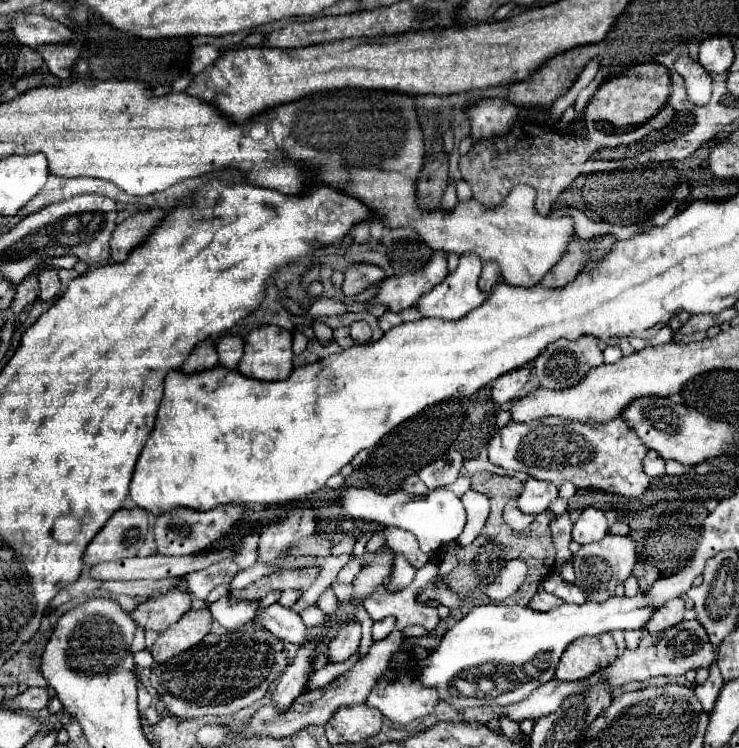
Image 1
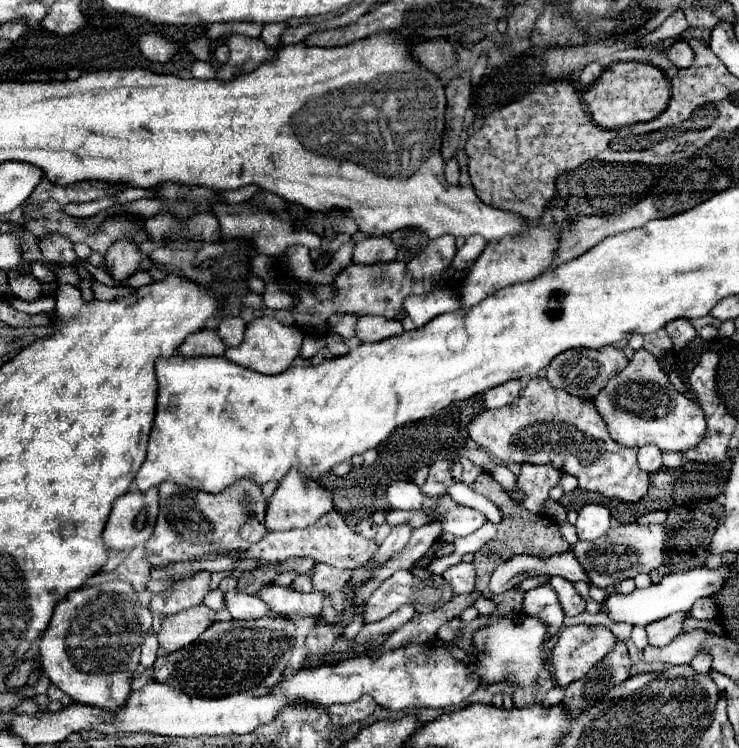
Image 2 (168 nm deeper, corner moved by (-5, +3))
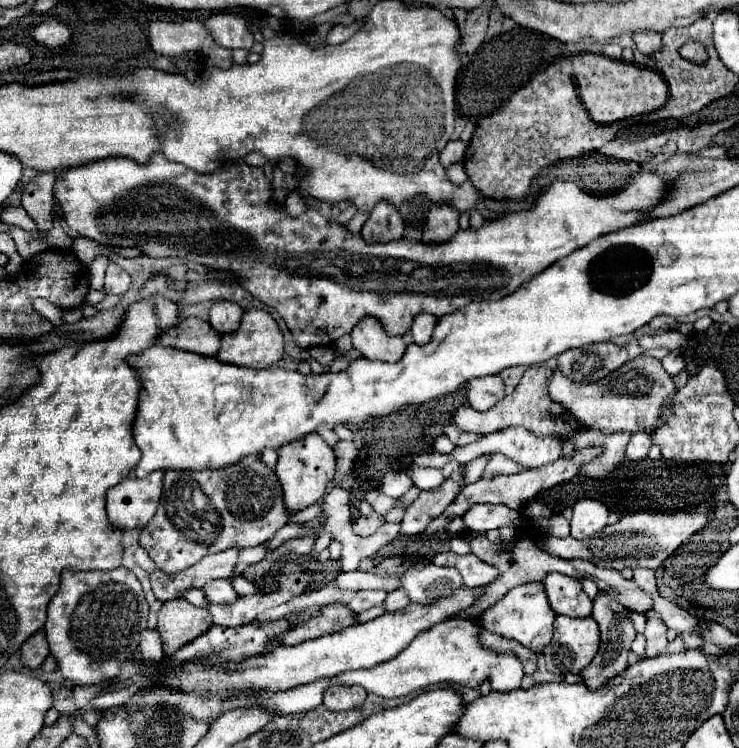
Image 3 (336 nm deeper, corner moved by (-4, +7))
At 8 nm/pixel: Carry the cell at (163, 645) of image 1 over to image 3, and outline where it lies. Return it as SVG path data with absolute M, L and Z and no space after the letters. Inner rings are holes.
M187 600L165 602L159 610L157 630L163 640L165 656L171 656L175 650L201 636L213 624L207 608L197 608Z

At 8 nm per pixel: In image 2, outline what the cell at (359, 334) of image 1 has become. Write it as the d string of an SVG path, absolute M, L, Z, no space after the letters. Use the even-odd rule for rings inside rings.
M362 316L356 322L356 338L360 342L382 342L402 332L404 328L398 320L388 320L382 316Z

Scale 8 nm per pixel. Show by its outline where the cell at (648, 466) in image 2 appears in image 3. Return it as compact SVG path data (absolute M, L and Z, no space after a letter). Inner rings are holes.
M637 432L631 436L631 442L627 446L627 460L645 460L651 448L651 436Z

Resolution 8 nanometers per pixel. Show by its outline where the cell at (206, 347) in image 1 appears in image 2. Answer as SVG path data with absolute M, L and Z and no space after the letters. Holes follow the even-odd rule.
M202 328L190 334L180 348L176 350L178 356L224 356L224 342L212 328Z

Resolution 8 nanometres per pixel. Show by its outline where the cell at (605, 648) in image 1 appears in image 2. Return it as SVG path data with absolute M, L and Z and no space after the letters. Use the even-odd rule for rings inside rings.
M586 624L566 626L560 632L558 642L556 642L556 646L552 650L552 656L550 656L550 662L554 666L556 682L566 688L570 682L584 678L586 672L612 650L614 642L616 642L614 634L606 626L602 626L602 624L598 624L598 626L586 626Z

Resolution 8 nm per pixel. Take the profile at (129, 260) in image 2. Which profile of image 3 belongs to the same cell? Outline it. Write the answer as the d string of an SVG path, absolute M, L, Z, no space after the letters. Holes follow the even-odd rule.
M109 264L105 272L105 292L107 294L125 294L131 284L131 276L117 264Z

